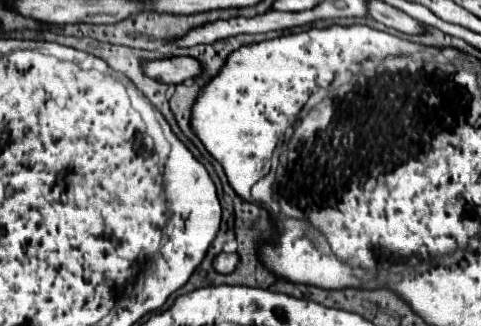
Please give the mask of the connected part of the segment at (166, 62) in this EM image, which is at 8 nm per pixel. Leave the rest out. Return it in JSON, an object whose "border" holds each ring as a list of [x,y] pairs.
{"border":[[[170,57],[146,63],[144,71],[162,83],[178,85],[184,83],[186,79],[198,77],[202,73],[202,63],[198,63],[198,59],[194,57]]]}

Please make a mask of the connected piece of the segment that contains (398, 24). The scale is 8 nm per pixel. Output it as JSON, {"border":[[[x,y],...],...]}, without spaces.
{"border":[[[372,1],[368,7],[370,7],[372,19],[384,23],[386,27],[392,27],[392,29],[402,31],[402,33],[408,33],[408,35],[422,35],[426,31],[426,27],[422,23],[418,23],[416,19],[412,19],[404,11],[398,11],[394,7],[386,5],[386,3]]]}

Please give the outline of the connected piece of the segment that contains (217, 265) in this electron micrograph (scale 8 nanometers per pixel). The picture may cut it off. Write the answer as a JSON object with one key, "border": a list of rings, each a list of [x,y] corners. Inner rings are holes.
{"border":[[[220,253],[216,259],[214,259],[214,269],[218,273],[232,273],[238,265],[238,253]]]}

